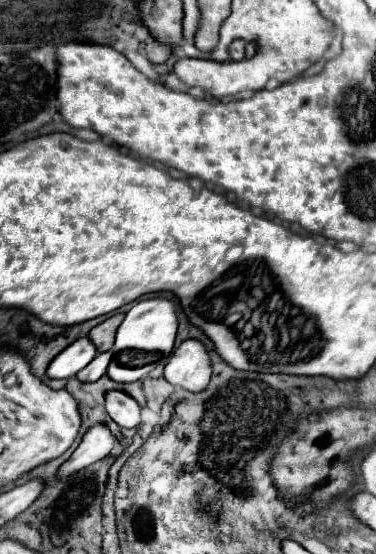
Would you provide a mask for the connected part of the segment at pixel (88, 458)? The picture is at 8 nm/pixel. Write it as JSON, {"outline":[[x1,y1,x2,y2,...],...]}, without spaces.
{"outline":[[92,426,80,446,72,452,72,456,58,468,56,472,56,480,64,480,64,478,72,478,76,476,80,470,88,468,90,464,102,460,114,446,114,436,106,426]]}

